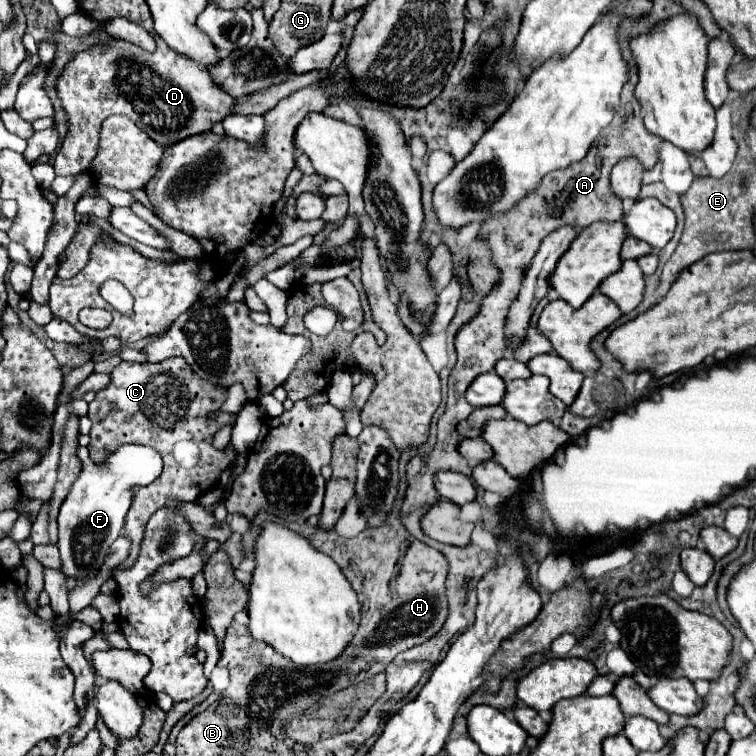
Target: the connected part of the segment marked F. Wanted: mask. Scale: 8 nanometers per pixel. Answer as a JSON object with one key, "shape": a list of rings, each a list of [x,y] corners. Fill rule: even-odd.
{"shape":[[[125,444],[115,454],[111,454],[105,464],[95,464],[85,446],[78,446],[77,456],[81,460],[81,474],[75,480],[71,492],[59,508],[59,556],[61,572],[65,578],[75,582],[89,580],[103,566],[109,546],[117,540],[123,530],[125,514],[131,506],[131,486],[151,484],[161,474],[161,456],[149,446]]]}

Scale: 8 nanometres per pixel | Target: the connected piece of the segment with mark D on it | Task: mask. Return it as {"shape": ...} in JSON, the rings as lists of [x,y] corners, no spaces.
{"shape":[[[157,34],[155,42],[155,52],[147,52],[127,40],[113,38],[113,42],[95,44],[71,56],[55,84],[67,114],[67,136],[53,164],[57,176],[79,174],[89,168],[97,152],[101,122],[111,114],[129,116],[161,146],[207,132],[213,122],[231,114],[235,98],[215,86],[207,68],[199,68],[191,58],[167,48]]]}

